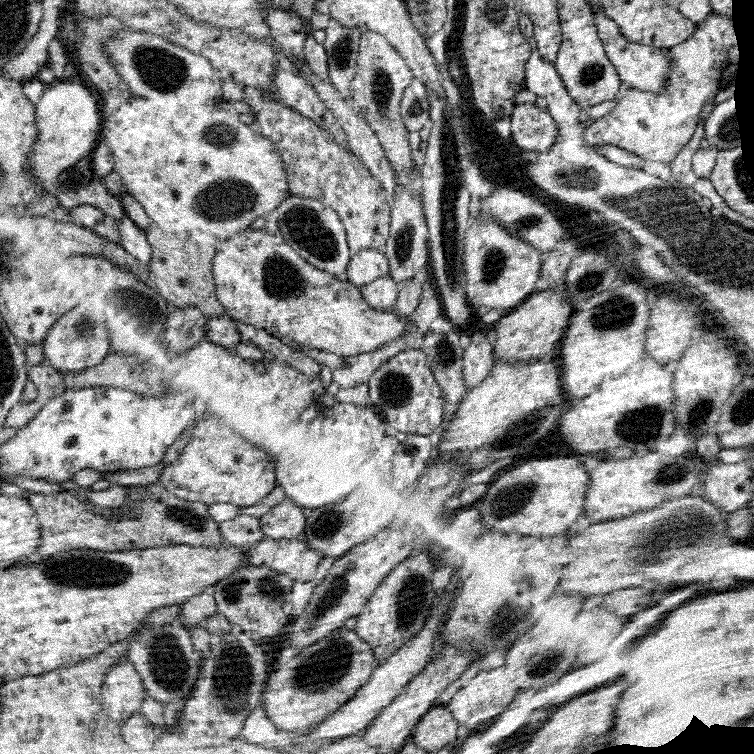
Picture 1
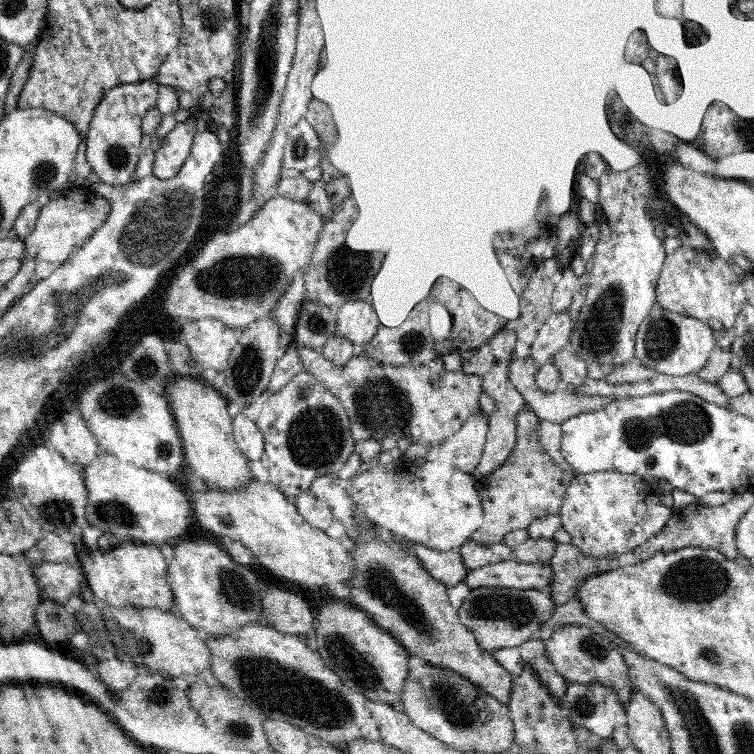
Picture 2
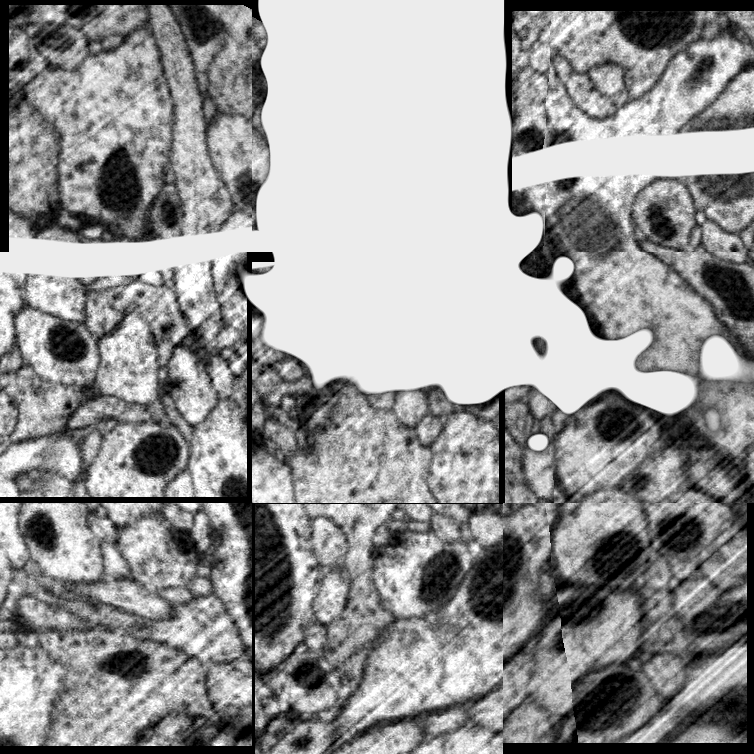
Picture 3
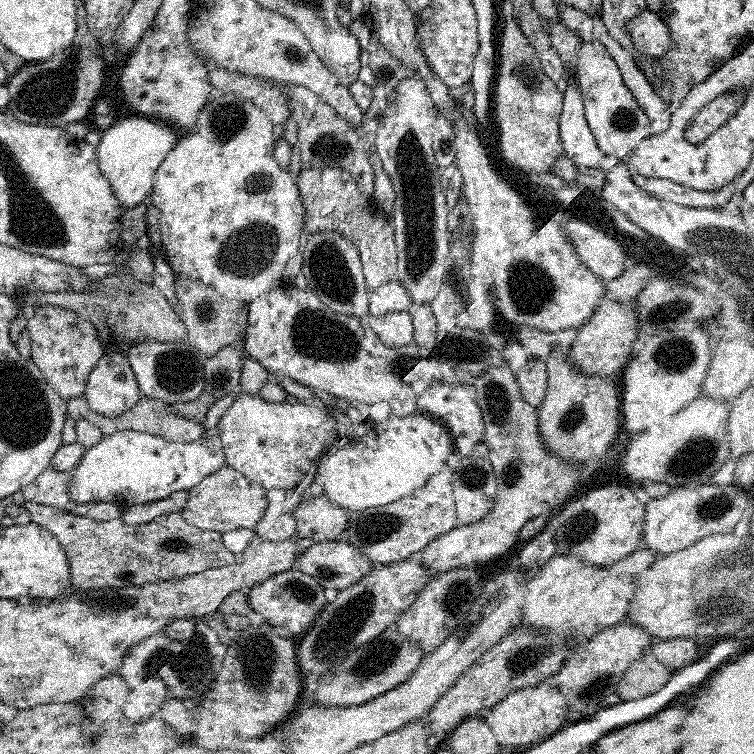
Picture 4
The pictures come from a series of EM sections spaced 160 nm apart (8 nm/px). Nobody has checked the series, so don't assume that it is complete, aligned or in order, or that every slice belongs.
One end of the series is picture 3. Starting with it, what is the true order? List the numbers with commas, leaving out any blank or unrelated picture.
3, 2, 1, 4

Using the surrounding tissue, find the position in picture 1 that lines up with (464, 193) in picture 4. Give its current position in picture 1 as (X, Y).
(450, 153)

